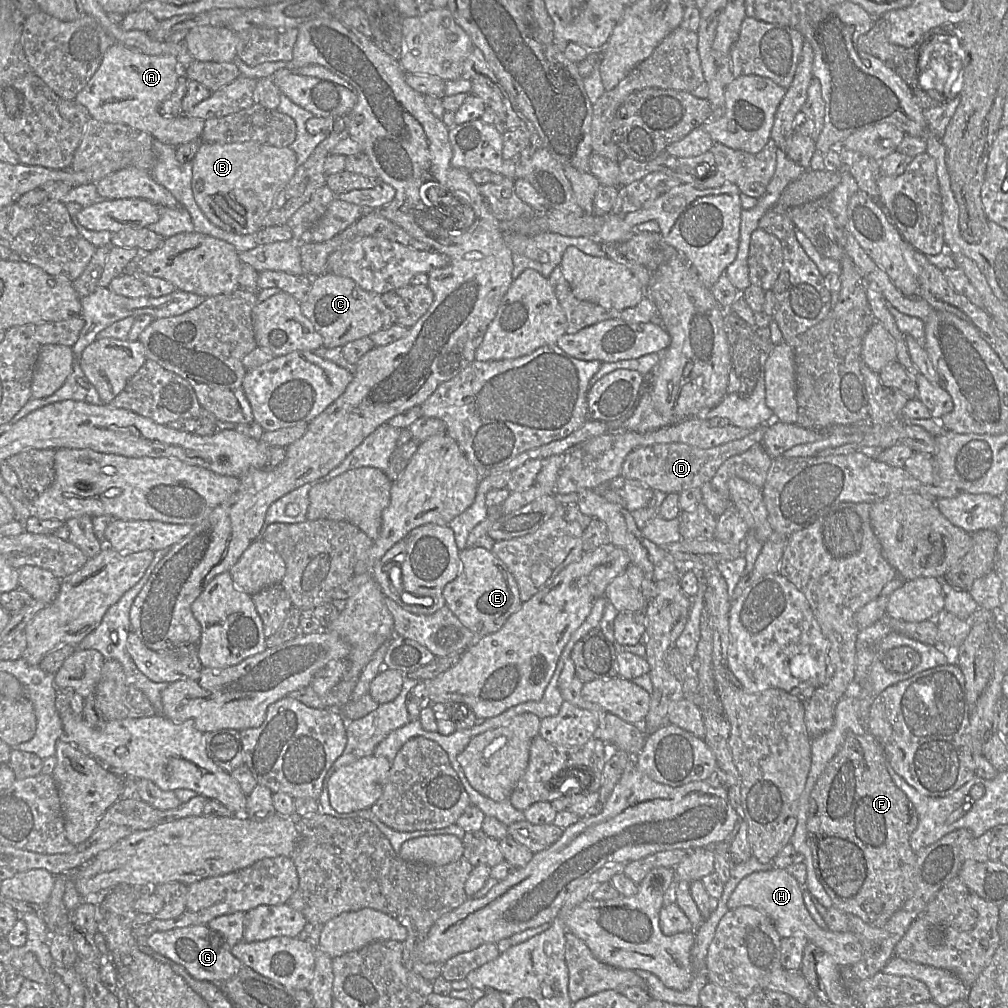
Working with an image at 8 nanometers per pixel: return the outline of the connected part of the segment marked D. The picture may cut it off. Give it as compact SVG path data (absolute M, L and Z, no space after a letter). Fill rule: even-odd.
M758 426L748 436L709 449L700 449L683 443L666 443L639 447L630 452L624 460L620 476L625 479L636 480L652 489L655 493L680 493L690 489L700 489L704 484L711 483L721 465L730 457L740 455L749 450L753 445L762 442L767 427Z

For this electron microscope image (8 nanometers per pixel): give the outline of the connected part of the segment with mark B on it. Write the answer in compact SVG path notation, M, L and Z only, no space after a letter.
M202 142L193 159L192 190L198 206L214 225L232 234L254 235L262 229L264 217L296 169L297 155L289 147Z

